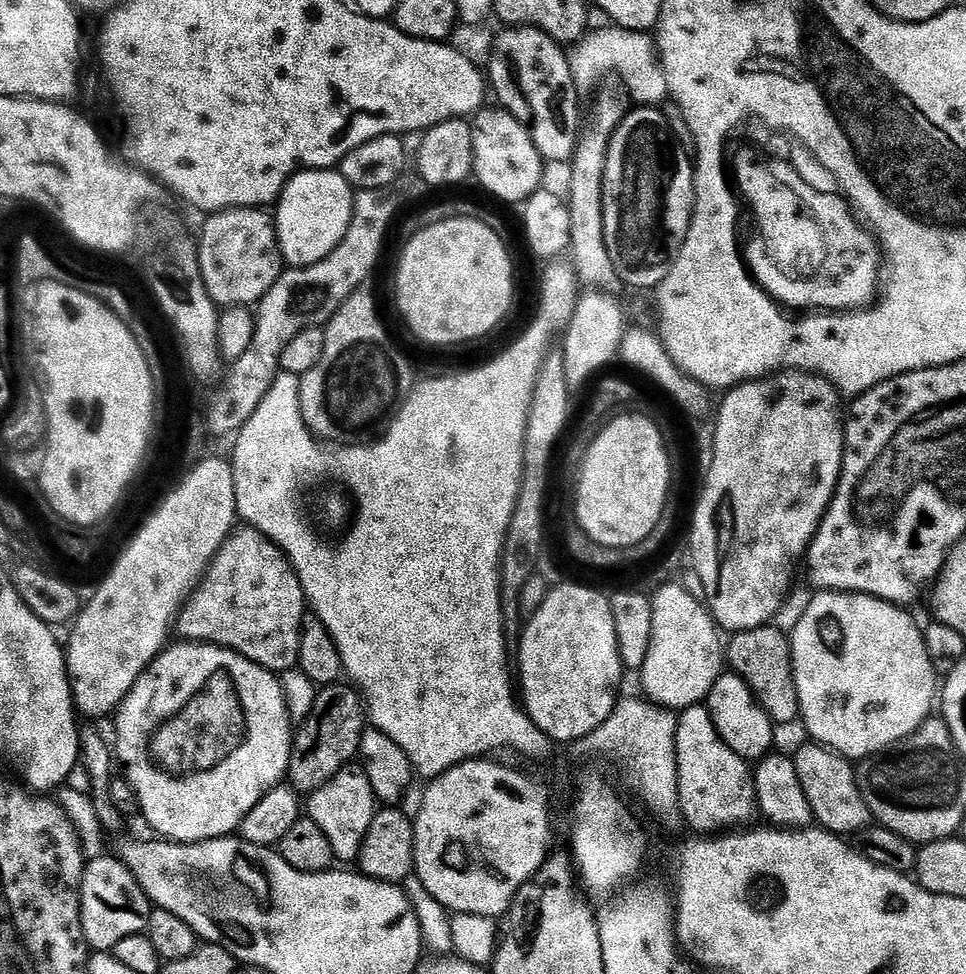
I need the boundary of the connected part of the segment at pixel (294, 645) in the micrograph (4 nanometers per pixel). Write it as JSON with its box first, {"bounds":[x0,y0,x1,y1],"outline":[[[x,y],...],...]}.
{"bounds":[178,526,305,674],"outline":[[[240,526],[221,546],[203,583],[180,613],[178,632],[180,628],[185,641],[229,648],[250,662],[279,674],[290,671],[300,663],[300,632],[304,628],[305,615],[304,586],[298,582],[296,571],[287,556],[260,532]]]}

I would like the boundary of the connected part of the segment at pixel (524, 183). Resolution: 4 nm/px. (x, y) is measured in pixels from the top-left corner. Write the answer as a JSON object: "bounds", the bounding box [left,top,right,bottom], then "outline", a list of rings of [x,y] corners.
{"bounds":[471,106,545,205],"outline":[[[493,106],[476,113],[471,121],[474,138],[475,179],[492,196],[500,200],[509,200],[519,205],[521,202],[541,191],[540,179],[544,176],[545,161],[540,159],[538,150],[530,138],[528,129],[518,123],[509,112]]]}

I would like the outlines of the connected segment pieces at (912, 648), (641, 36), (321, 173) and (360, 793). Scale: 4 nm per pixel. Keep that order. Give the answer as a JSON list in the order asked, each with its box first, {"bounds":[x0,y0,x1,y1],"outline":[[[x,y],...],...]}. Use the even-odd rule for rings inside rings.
[{"bounds":[790,590,938,762],"outline":[[[820,590],[815,595],[801,614],[796,629],[790,632],[800,720],[808,727],[812,735],[809,737],[815,743],[859,762],[905,740],[933,715],[932,703],[938,700],[938,674],[930,662],[930,654],[926,654],[921,625],[912,621],[908,613],[911,611],[873,596],[862,596],[859,592]]]},{"bounds":[571,27,669,105],"outline":[[[607,27],[585,35],[584,39],[571,49],[572,77],[575,78],[577,85],[591,86],[597,80],[615,74],[622,78],[622,82],[628,84],[628,93],[637,105],[663,105],[663,100],[667,101],[669,95],[666,74],[660,65],[660,54],[655,39],[643,32],[627,32],[625,28]]]},{"bounds":[274,170,354,268],"outline":[[[301,170],[284,186],[284,193],[274,208],[276,237],[280,243],[280,254],[288,268],[308,268],[322,262],[346,238],[346,230],[352,221],[354,190],[342,178],[339,170]]]},{"bounds":[306,766,378,866],"outline":[[[347,766],[336,774],[320,789],[311,793],[306,800],[307,819],[318,822],[322,832],[330,841],[337,861],[348,866],[359,861],[362,842],[366,838],[366,830],[370,830],[370,822],[374,822],[378,811],[378,801],[371,789],[370,779],[363,767]],[[344,863],[344,864],[343,864]]]}]

